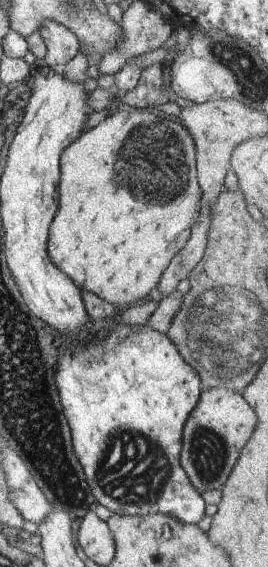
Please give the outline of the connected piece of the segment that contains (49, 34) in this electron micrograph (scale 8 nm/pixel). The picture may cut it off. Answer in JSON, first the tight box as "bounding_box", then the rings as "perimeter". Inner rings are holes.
{"bounding_box":[38,20,80,68],"perimeter":[[[56,20],[42,22],[38,29],[47,47],[46,65],[51,68],[65,67],[78,55],[80,49],[78,38],[72,30]]]}

